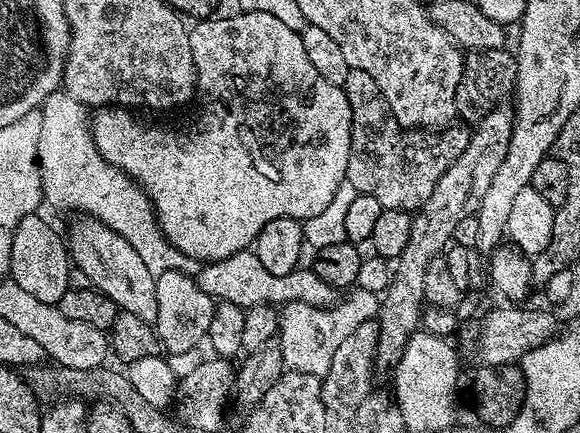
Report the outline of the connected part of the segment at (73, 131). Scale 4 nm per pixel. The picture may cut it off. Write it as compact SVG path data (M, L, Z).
M61 88L44 101L39 111L42 133L38 135L38 162L43 201L47 205L49 202L56 210L80 210L76 212L96 218L118 232L118 236L122 236L130 248L142 256L152 274L181 270L183 274L195 276L202 262L184 255L167 241L160 230L156 210L143 188L99 154L86 107Z

